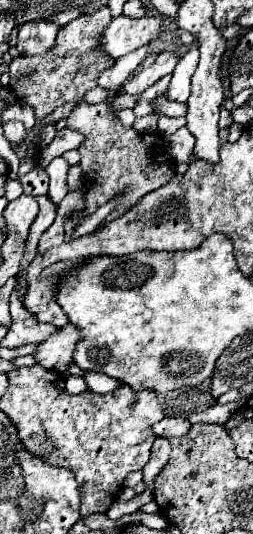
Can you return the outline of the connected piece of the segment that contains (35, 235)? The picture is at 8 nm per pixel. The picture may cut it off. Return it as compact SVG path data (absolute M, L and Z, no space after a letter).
M38 196L39 215L35 219L35 223L31 225L29 237L27 237L27 249L25 249L25 259L33 259L37 255L37 243L41 239L41 233L45 233L45 229L55 221L57 217L57 207L53 205L53 201L49 201L49 197Z

